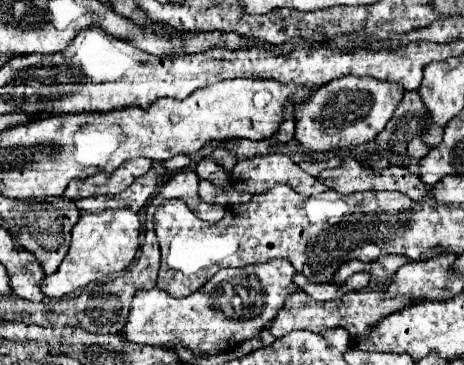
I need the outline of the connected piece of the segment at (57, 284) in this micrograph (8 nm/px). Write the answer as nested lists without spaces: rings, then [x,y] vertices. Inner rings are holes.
[[[104,210],[96,214],[82,214],[72,230],[72,244],[58,270],[42,280],[40,290],[48,298],[62,298],[78,288],[88,286],[108,274],[122,272],[136,256],[140,236],[140,220],[136,212]]]

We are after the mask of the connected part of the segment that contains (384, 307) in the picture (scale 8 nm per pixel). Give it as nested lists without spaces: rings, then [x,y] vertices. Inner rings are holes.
[[[360,290],[360,292],[350,292],[350,294],[344,294],[342,298],[338,300],[332,300],[332,302],[314,302],[306,292],[296,292],[292,294],[286,302],[284,302],[284,308],[278,312],[278,316],[272,320],[272,326],[270,326],[270,332],[276,336],[276,338],[282,338],[286,336],[288,332],[292,330],[310,330],[310,332],[324,332],[328,328],[346,328],[350,336],[358,338],[358,336],[368,336],[374,328],[376,322],[380,322],[380,318],[404,308],[410,300],[404,298],[404,296],[398,296],[398,298],[384,298],[384,292],[382,290]]]

